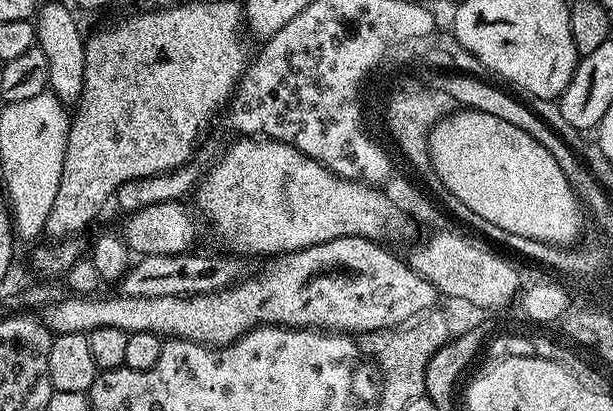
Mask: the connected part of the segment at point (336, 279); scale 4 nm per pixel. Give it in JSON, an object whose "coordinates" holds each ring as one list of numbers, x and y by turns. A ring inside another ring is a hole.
{"coordinates":[[342,236,341,238,333,238,329,242,321,242,317,246,309,246,302,248,296,252,286,252,284,256,278,256,274,259,275,264,271,264,264,270,260,276,255,274,248,275,238,283,232,284,231,287,221,289,219,292,202,293,200,296,179,296,179,297,159,297,159,298,143,298,129,297,122,294,115,294,111,298,97,298,71,296,63,302,49,305,42,309,41,319,52,333,55,334,86,334,93,330,101,330,101,326,114,326,116,330,125,330,128,334,132,332,152,332,161,338,174,338,177,340,192,340,198,344,206,344,208,346,226,346,251,332,254,328,264,324,278,324,281,328,318,328,328,332,341,332,344,334,366,334,368,332,381,332,385,328,396,328,399,324,405,323,406,320,414,320,416,316,422,316,425,312,430,312,436,307,435,298,437,299,437,291,429,281,426,280,417,270,410,267,406,259,394,256,387,248,382,248,379,240,370,240,364,236]]}

